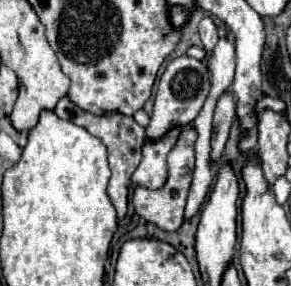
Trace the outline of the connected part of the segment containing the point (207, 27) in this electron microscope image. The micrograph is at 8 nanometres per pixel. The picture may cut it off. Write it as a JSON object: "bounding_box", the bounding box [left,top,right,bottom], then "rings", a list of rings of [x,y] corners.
{"bounding_box":[199,16,219,62],"rings":[[[205,16],[205,18],[199,22],[199,34],[201,34],[201,40],[203,40],[203,48],[207,50],[207,56],[205,56],[203,62],[207,62],[209,52],[215,48],[217,40],[219,40],[219,36],[217,36],[217,26],[215,26],[213,18]]]}

